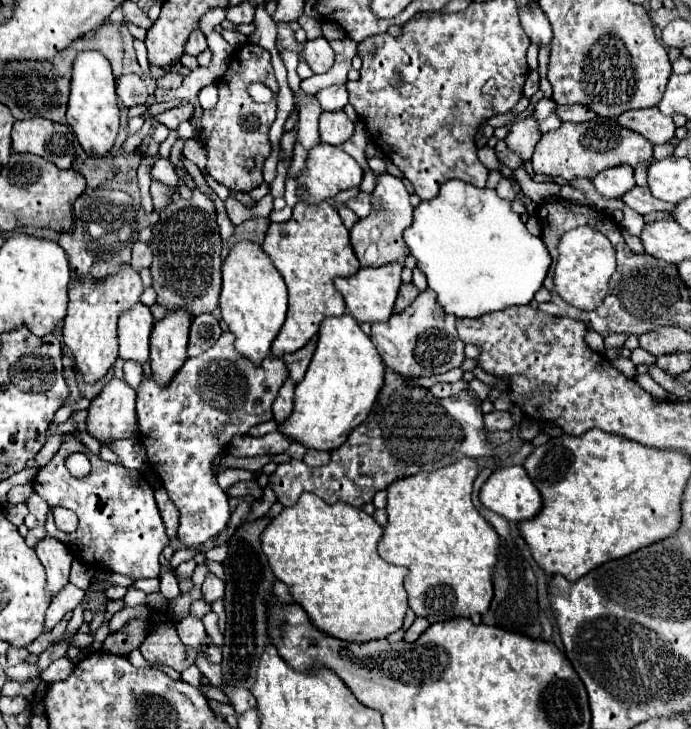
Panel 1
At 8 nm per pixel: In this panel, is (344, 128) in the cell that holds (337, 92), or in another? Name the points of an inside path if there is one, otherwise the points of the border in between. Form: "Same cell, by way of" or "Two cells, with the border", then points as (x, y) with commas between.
Two cells, with the border (321, 114), (331, 113), (332, 111), (344, 110)

